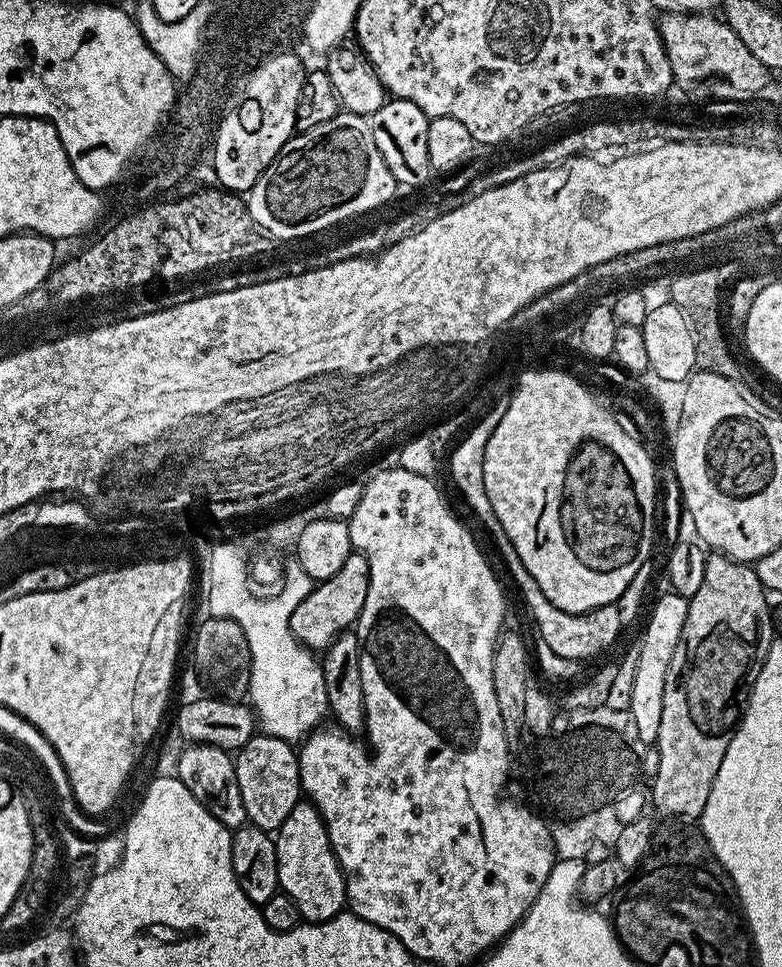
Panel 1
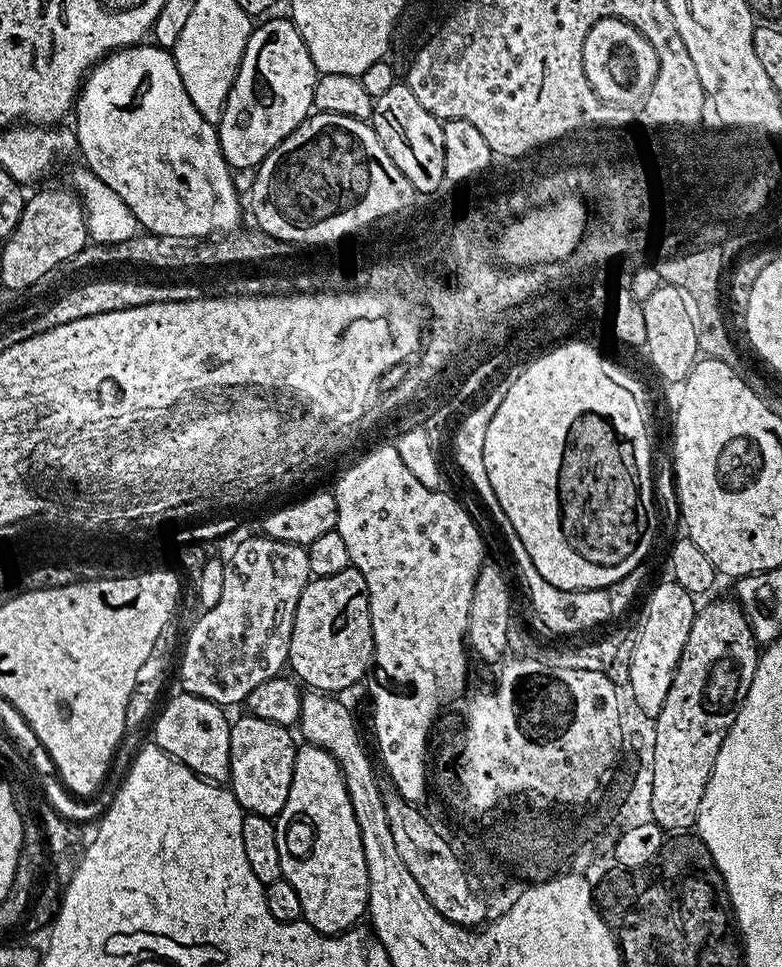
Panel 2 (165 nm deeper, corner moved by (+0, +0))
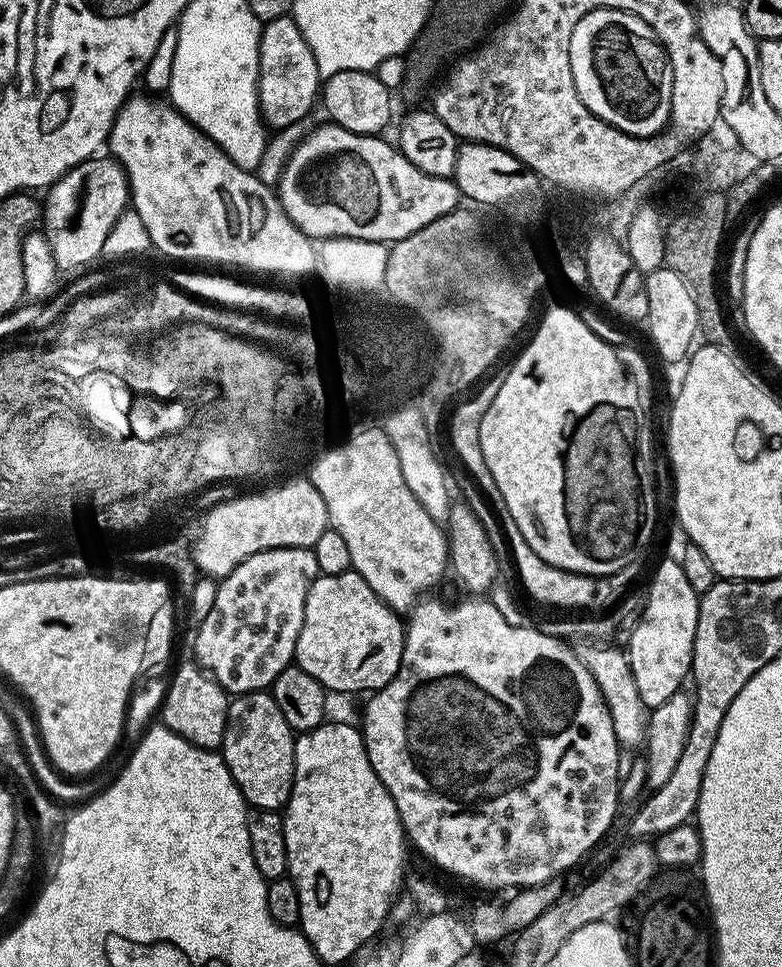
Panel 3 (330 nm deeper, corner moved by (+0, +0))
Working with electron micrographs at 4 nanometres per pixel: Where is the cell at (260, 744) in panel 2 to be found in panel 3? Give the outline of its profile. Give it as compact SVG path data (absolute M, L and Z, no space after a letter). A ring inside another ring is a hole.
M271 691L241 692L229 699L222 755L238 790L244 795L245 804L256 810L261 808L280 810L287 805L292 793L295 745L296 736L286 722L286 714L282 714L278 702L272 697Z

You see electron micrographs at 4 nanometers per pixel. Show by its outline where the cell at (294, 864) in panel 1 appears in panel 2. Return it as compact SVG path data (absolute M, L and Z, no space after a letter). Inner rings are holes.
M304 742L297 747L290 794L286 794L286 806L282 806L274 823L278 859L282 862L280 875L294 886L298 899L302 901L303 923L314 926L314 930L323 936L339 936L341 932L359 925L368 910L368 867L362 850L362 834L358 830L358 818L354 818L354 806L350 806L344 771L336 759L317 744Z

